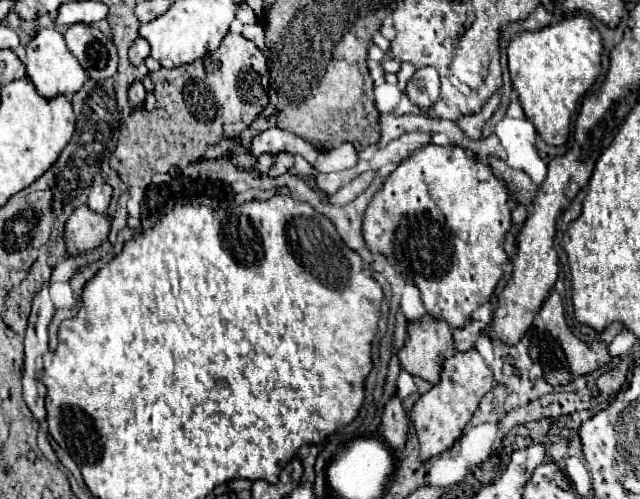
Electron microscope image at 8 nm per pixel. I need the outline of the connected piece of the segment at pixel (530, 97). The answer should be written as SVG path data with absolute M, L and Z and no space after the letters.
M571 16L557 24L535 30L535 32L519 32L519 34L511 36L509 46L507 46L511 82L519 94L519 102L523 106L525 116L533 122L535 130L549 146L565 144L565 140L569 136L569 128L571 128L571 118L573 118L581 98L585 96L585 92L593 86L593 82L601 74L601 52L603 52L601 34L587 16Z

